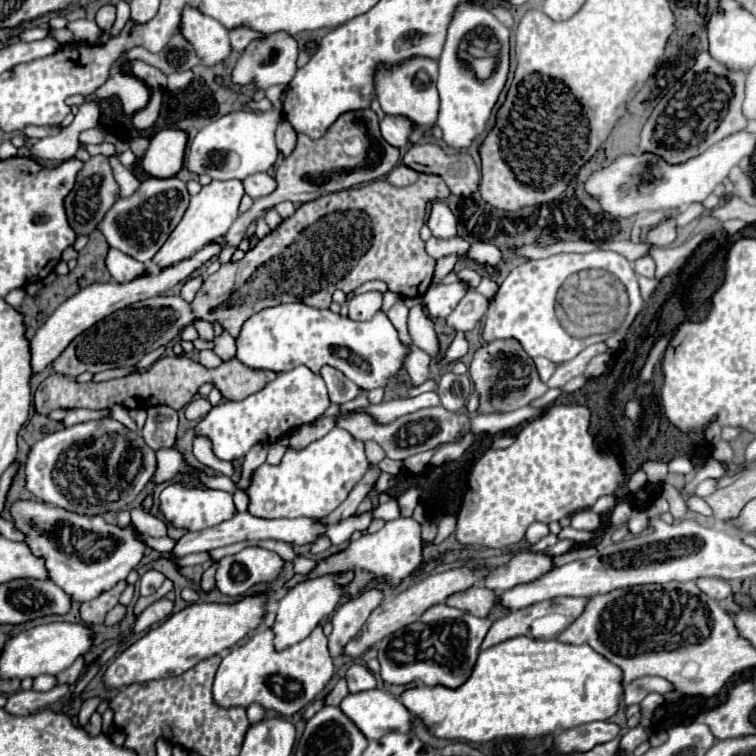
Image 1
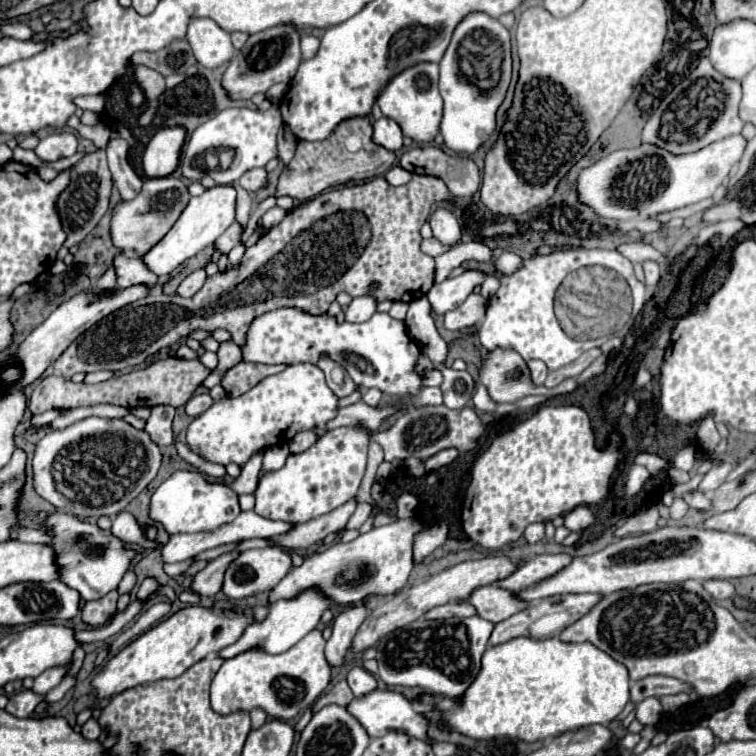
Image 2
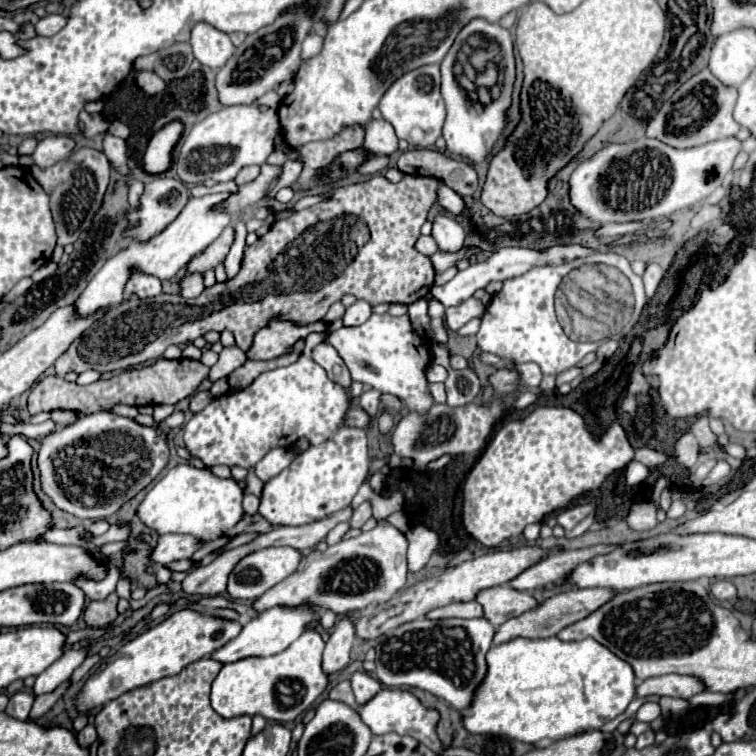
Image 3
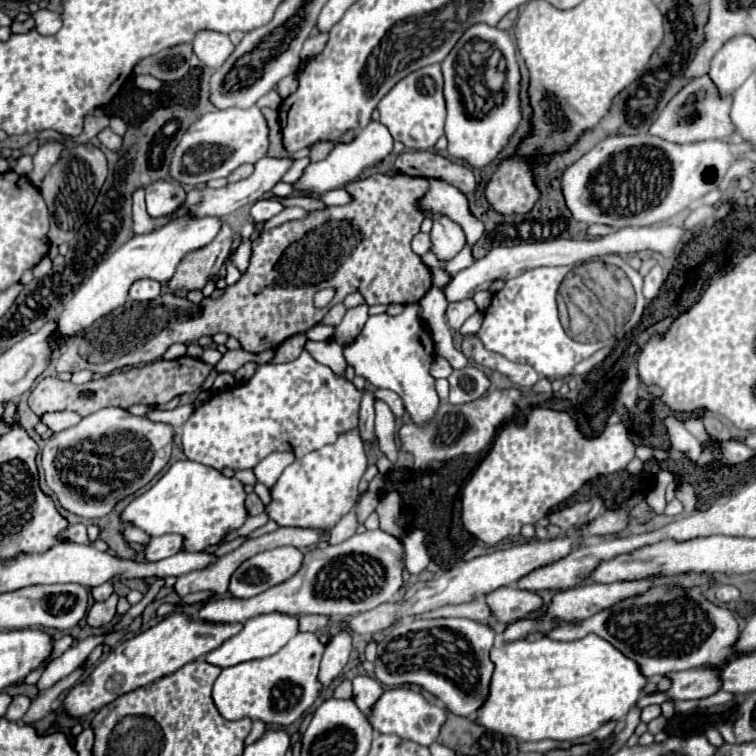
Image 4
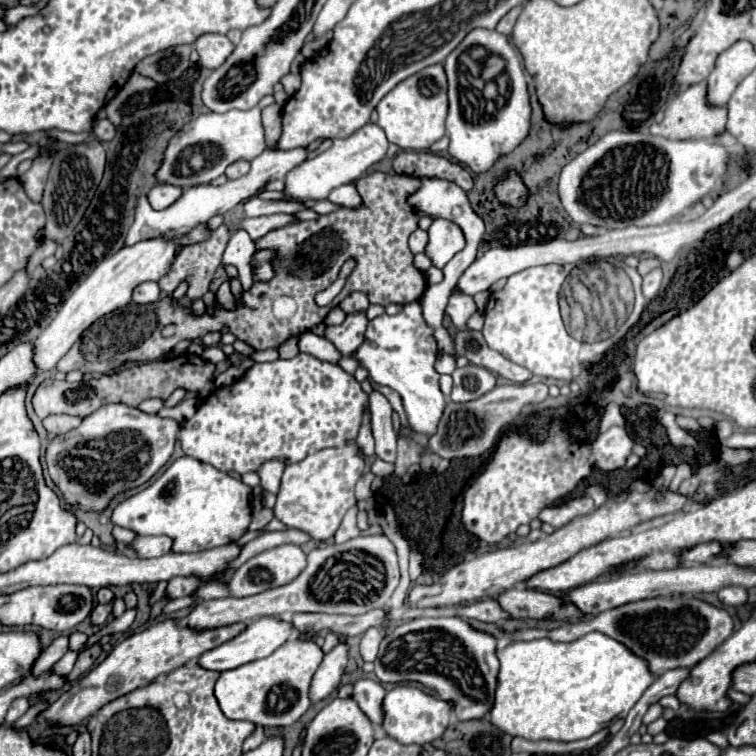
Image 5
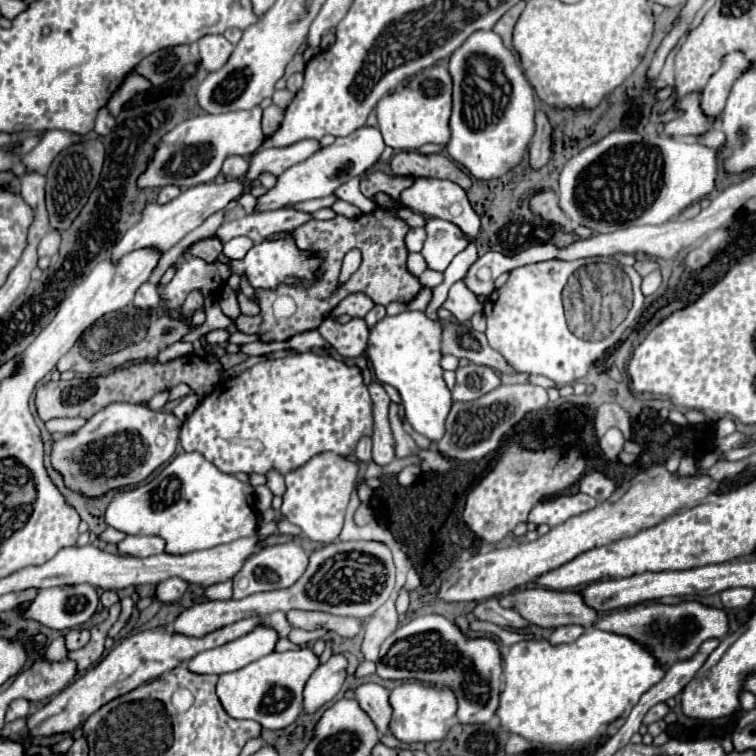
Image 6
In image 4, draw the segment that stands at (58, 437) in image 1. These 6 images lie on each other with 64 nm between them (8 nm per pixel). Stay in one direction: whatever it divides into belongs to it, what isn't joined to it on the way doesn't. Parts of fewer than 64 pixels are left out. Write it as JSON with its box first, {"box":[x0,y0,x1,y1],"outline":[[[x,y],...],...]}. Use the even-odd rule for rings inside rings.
{"box":[42,406,174,520],"outline":[[[110,406],[98,410],[96,414],[82,418],[80,424],[66,428],[58,434],[52,434],[46,440],[42,448],[42,468],[44,468],[46,484],[56,494],[64,510],[90,520],[102,518],[110,514],[120,500],[144,488],[168,464],[172,454],[172,436],[174,436],[172,426],[150,422],[144,416],[132,416],[124,408]]]}

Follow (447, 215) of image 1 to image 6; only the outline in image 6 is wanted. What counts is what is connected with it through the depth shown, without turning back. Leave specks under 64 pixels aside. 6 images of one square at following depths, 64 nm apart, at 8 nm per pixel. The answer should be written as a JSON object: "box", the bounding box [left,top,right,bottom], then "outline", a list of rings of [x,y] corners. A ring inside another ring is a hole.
{"box":[422,218,470,272],"outline":[[[428,218],[424,228],[428,236],[422,248],[422,256],[426,258],[428,268],[444,272],[452,258],[468,246],[470,238],[466,238],[456,224],[442,218]]]}

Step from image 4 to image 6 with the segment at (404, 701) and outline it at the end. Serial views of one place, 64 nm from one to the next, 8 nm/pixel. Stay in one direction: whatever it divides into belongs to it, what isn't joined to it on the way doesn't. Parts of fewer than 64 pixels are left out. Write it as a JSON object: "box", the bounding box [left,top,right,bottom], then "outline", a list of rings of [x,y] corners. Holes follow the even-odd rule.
{"box":[390,682,456,744],"outline":[[[418,682],[400,684],[390,692],[390,706],[392,706],[392,720],[390,720],[390,732],[404,744],[414,742],[434,742],[442,740],[448,730],[452,716],[456,714],[456,698],[448,688],[436,688],[436,686],[424,686]]]}

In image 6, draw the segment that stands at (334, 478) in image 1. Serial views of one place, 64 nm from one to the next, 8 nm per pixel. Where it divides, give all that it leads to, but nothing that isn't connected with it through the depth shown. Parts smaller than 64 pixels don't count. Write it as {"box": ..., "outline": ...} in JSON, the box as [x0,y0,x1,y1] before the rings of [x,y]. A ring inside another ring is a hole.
{"box":[280,452,358,544],"outline":[[[334,452],[316,454],[306,464],[302,464],[296,470],[290,470],[284,476],[286,492],[282,496],[280,512],[288,522],[296,524],[304,532],[306,538],[320,542],[320,544],[330,544],[338,538],[338,534],[342,530],[346,506],[354,492],[356,478],[358,478],[356,460],[338,456]]]}

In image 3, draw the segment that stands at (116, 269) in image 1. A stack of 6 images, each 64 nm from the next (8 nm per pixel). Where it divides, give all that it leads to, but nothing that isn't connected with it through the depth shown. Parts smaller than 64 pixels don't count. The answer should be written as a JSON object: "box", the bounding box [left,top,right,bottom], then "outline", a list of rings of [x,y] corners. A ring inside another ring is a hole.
{"box":[124,270,160,298],"outline":[[[132,270],[126,286],[124,286],[126,294],[136,294],[138,298],[150,298],[160,294],[160,280],[156,276],[144,274],[140,270]]]}

